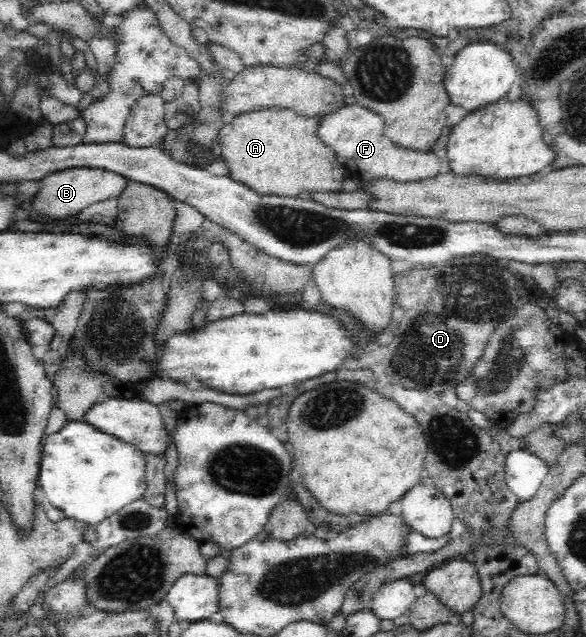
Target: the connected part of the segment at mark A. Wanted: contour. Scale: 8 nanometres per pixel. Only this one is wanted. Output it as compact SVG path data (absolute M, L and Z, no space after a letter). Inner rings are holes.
M269 107L269 109L251 110L245 114L238 114L232 122L224 124L219 131L221 140L221 159L229 170L229 178L255 190L255 193L278 194L279 197L304 197L309 193L319 191L325 193L339 193L348 189L351 180L337 160L335 152L325 146L317 137L322 114L312 114L306 117L293 109Z

